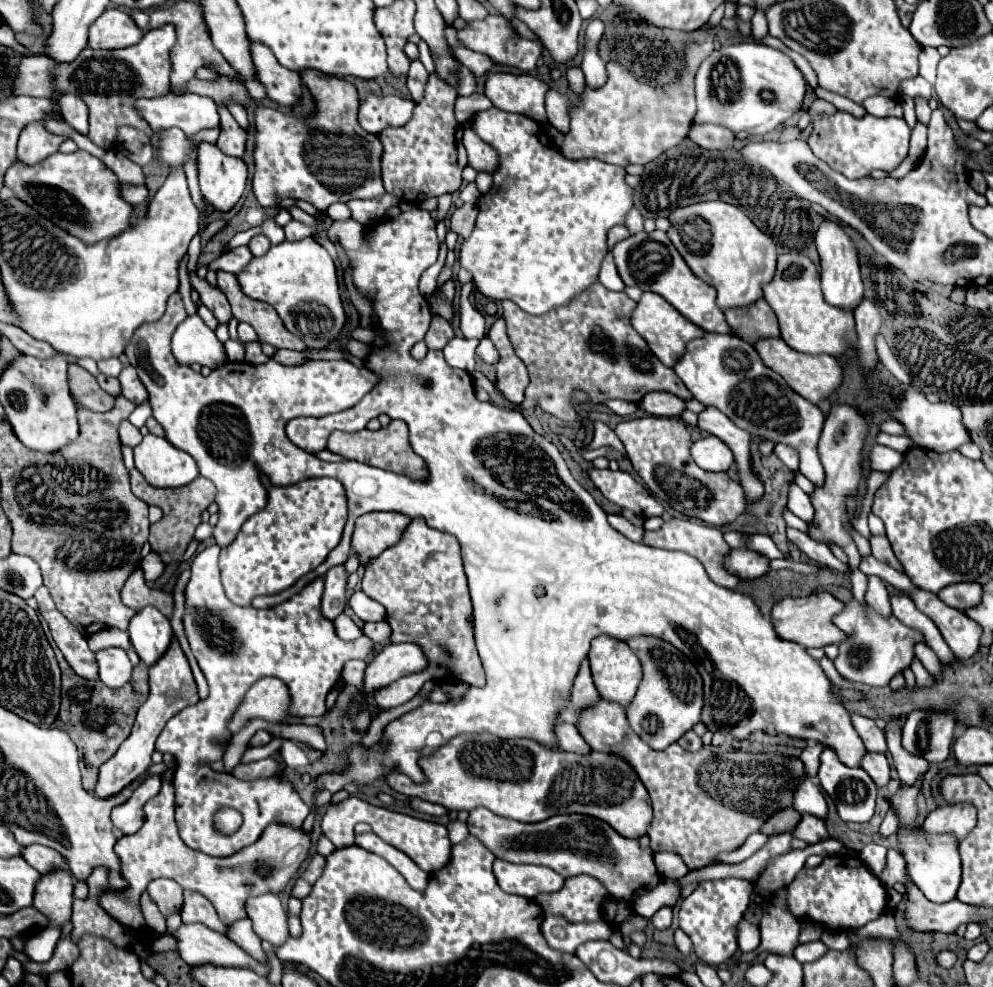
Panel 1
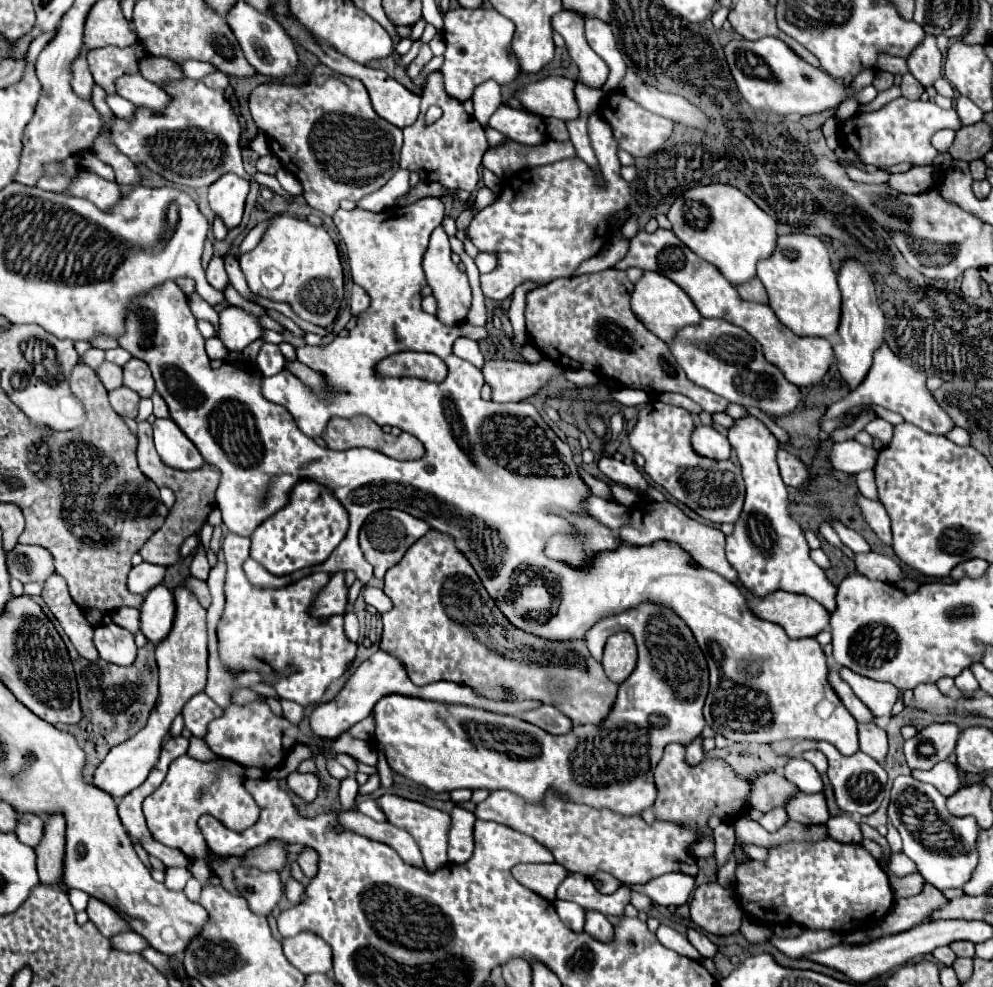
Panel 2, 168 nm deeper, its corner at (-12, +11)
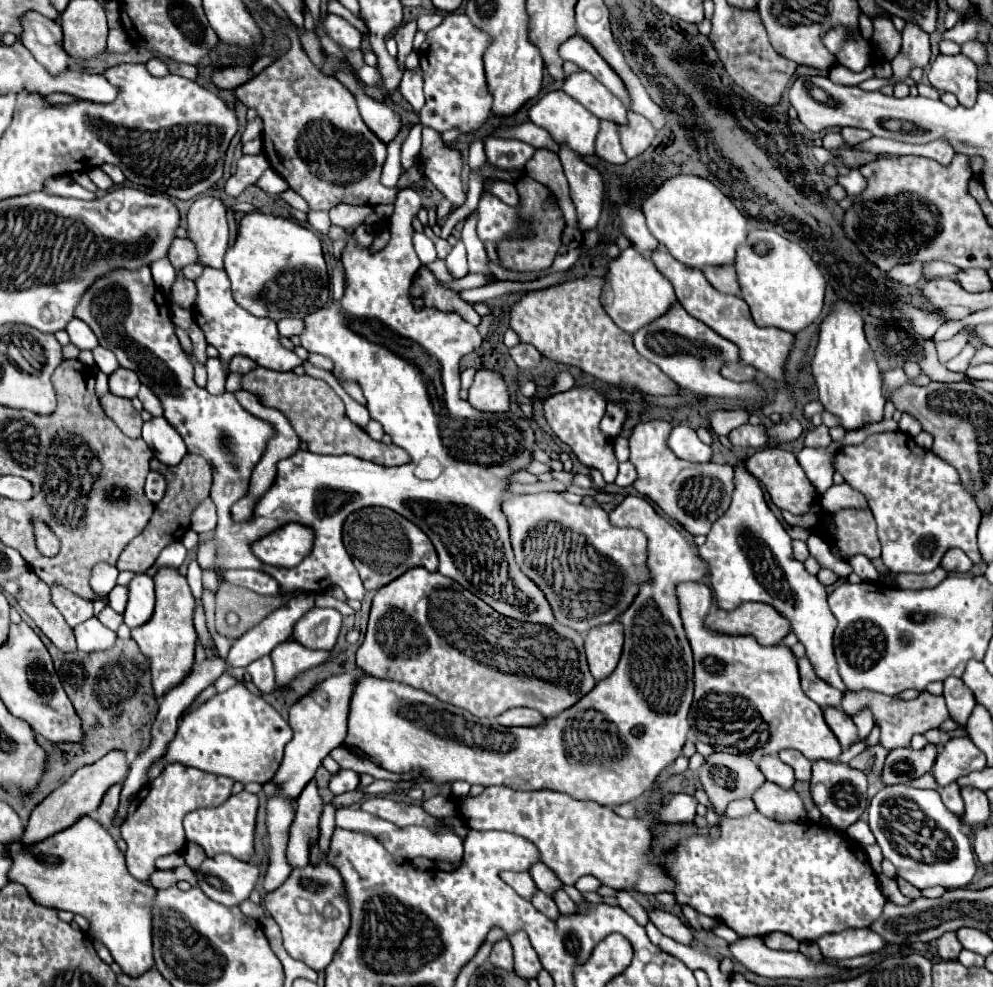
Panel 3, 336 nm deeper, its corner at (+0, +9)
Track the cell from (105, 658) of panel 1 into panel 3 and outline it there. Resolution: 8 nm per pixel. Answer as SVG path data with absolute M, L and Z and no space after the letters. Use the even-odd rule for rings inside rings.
M96 617L76 625L74 635L76 635L78 649L84 653L106 651L106 649L112 649L116 643L116 633L110 631L108 627L104 627Z

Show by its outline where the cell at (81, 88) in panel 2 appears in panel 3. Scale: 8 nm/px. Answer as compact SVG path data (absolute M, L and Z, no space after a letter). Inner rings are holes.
M26 11L20 15L20 23L20 39L36 61L40 61L52 75L68 69L68 55L62 47L62 27L56 21L36 11Z

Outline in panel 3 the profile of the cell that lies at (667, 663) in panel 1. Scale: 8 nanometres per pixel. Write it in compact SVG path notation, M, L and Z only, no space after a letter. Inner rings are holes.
M626 497L610 513L610 521L616 523L616 527L640 529L648 537L648 569L652 573L652 583L640 585L640 593L634 603L618 617L624 625L626 641L620 665L612 671L612 675L598 681L588 695L584 695L568 711L562 711L562 715L544 719L540 727L504 729L494 719L472 717L468 711L442 703L422 689L362 673L350 699L348 735L344 745L364 751L372 763L394 773L406 773L420 767L424 769L424 777L432 783L468 781L470 785L504 785L520 791L552 789L610 807L634 801L648 791L658 773L676 761L690 729L688 711L692 705L694 669L692 649L680 617L676 585L684 581L702 581L708 567L706 561L700 559L696 547L688 543L662 515L658 515L644 497Z

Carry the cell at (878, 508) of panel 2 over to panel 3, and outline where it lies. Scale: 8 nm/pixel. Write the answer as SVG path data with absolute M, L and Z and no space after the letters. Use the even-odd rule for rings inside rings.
M848 483L832 485L822 493L822 509L828 513L848 509L848 507L868 507L864 495L856 489L852 489Z

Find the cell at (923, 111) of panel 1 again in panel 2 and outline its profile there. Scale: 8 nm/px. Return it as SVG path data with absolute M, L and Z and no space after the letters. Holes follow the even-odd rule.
M926 37L914 49L914 53L908 57L908 67L924 87L934 85L934 81L942 77L942 53L938 51L934 37Z

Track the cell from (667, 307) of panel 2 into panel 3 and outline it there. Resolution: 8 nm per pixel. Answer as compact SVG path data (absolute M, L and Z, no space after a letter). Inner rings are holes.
M628 247L620 251L620 255L608 263L600 301L602 301L604 311L612 317L612 321L620 329L634 333L642 325L652 323L652 319L662 317L670 309L670 305L676 301L676 295L674 295L672 283L654 267L654 263L642 257L632 247Z

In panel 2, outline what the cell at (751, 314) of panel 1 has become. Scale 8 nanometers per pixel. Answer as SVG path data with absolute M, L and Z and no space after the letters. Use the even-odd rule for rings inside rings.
M754 277L752 281L736 287L738 289L738 295L744 299L744 301L750 301L750 303L762 303L762 305L768 305L768 293L762 285L762 281L758 277Z

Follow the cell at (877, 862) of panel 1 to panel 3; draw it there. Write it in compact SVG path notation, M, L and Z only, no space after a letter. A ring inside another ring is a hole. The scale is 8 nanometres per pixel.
M858 819L854 825L850 825L850 827L846 829L846 833L848 833L848 837L854 839L860 847L866 847L866 845L872 845L872 843L874 843L874 835L872 835L872 831L868 829L868 823L866 823L864 819Z

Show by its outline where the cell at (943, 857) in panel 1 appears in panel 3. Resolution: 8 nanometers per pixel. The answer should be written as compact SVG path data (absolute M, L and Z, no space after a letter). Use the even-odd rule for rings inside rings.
M912 785L884 787L870 801L868 825L870 825L870 831L876 837L876 843L880 845L880 849L884 853L884 859L894 863L894 867L898 871L898 877L912 883L918 889L926 889L926 887L934 887L934 885L942 885L946 889L966 887L976 873L974 851L972 851L972 845L970 845L970 839L964 833L960 819L944 807L944 803L942 803L942 799L936 791L916 789Z

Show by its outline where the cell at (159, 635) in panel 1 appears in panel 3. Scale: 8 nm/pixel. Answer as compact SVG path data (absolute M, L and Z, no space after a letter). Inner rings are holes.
M138 573L128 583L128 605L124 611L124 623L134 629L144 625L154 613L154 583L146 573Z

